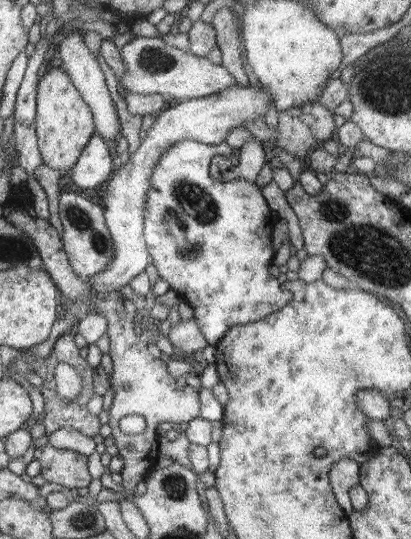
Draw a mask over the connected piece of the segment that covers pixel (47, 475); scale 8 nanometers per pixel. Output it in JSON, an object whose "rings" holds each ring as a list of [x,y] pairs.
{"rings":[[[49,443],[35,448],[34,460],[41,465],[39,474],[47,483],[69,490],[85,488],[91,482],[87,458],[69,449],[53,448]]]}

